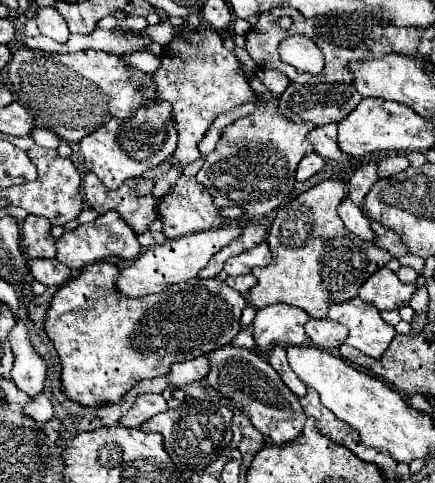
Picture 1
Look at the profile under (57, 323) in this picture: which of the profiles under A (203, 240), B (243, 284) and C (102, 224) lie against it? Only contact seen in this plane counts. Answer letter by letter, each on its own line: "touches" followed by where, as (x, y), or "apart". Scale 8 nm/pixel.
A: touches (148, 294)
B: touches (234, 289)
C: touches (91, 263)

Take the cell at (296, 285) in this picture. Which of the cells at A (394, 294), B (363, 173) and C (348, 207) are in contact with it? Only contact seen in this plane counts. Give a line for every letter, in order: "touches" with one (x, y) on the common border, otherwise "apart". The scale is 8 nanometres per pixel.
A: touches (369, 276)
B: touches (348, 188)
C: touches (350, 230)

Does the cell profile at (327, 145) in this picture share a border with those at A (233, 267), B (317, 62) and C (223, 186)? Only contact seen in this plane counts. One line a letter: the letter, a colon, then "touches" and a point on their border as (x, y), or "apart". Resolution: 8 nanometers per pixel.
A: apart
B: apart
C: touches (309, 141)

